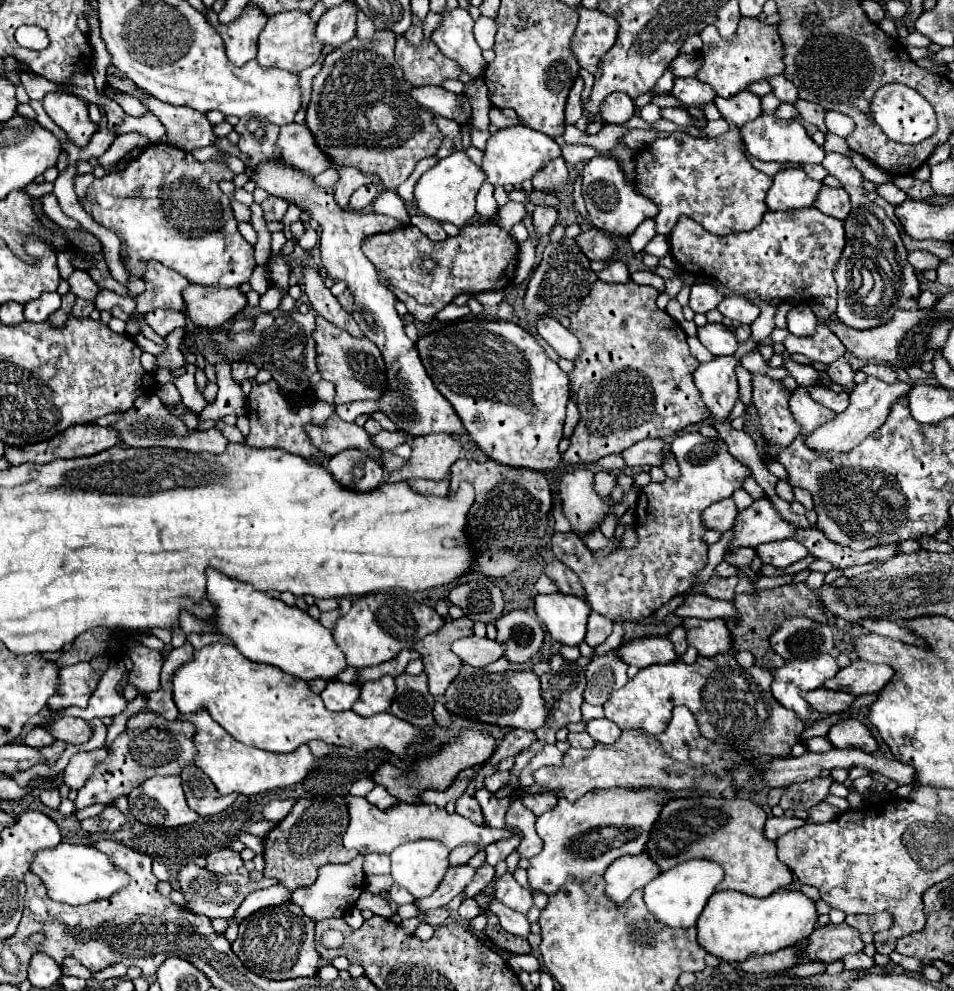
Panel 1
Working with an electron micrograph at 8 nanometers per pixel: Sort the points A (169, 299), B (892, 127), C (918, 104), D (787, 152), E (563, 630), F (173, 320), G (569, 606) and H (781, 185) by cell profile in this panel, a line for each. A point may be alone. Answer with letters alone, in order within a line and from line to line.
A
B C
D
E G
F
H

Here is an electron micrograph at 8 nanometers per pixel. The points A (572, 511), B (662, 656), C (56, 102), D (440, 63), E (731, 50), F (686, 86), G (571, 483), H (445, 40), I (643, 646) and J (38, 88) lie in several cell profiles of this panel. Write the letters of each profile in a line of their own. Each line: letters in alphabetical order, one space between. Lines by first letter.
A G
B I
C
D
E
F
H
J

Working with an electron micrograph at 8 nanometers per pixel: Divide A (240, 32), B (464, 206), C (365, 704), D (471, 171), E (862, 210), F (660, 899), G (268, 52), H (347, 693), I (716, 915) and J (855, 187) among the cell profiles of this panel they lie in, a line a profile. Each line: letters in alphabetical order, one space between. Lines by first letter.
A
B D
C
E J
F
G
H
I

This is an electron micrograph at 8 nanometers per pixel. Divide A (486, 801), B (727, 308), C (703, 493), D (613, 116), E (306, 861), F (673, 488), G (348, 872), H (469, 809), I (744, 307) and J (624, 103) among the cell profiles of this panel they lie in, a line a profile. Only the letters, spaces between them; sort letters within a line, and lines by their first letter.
A
B I
C F
D J
E
G
H

